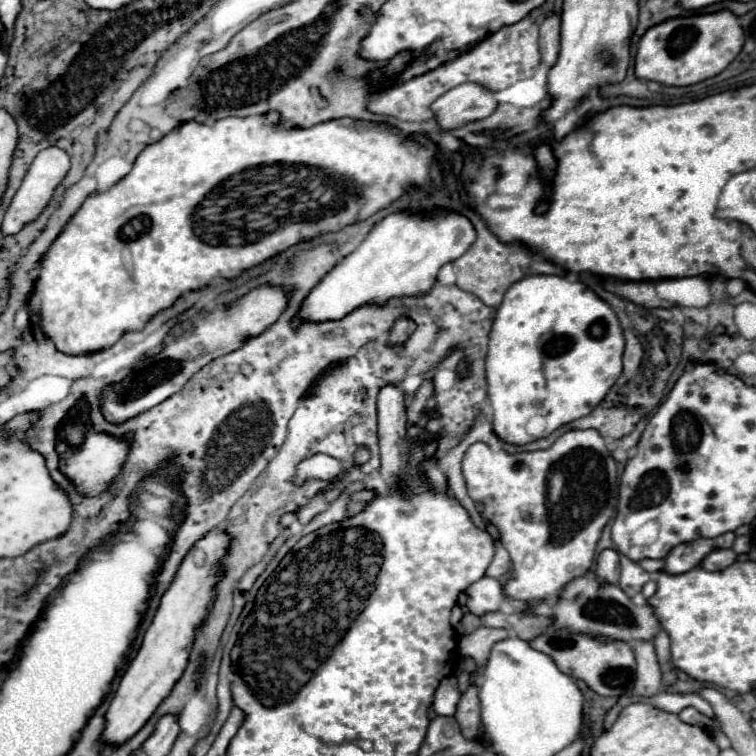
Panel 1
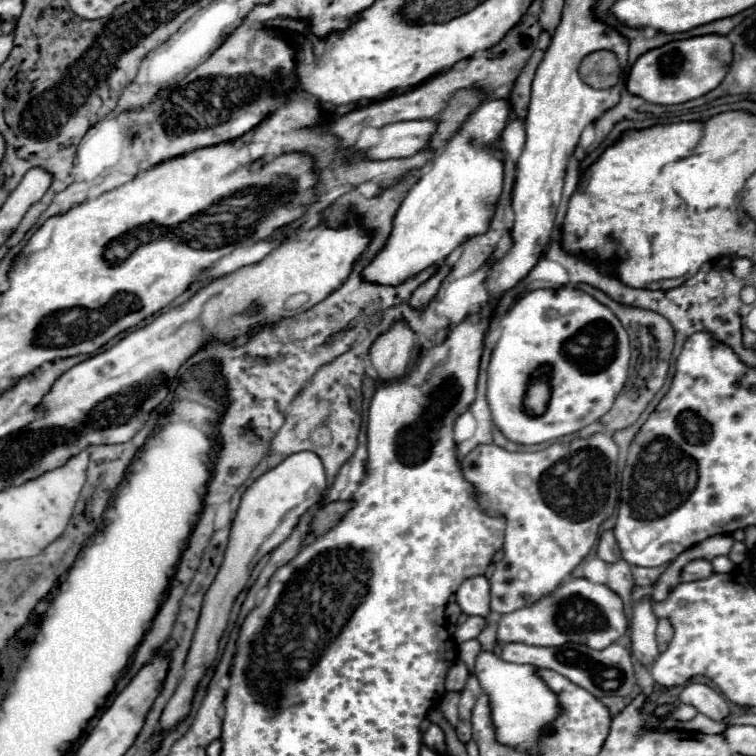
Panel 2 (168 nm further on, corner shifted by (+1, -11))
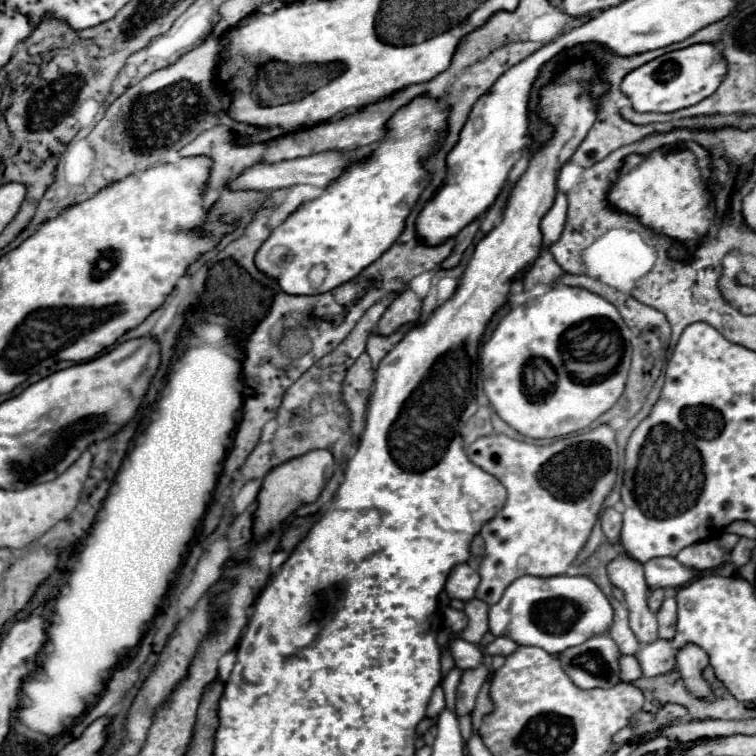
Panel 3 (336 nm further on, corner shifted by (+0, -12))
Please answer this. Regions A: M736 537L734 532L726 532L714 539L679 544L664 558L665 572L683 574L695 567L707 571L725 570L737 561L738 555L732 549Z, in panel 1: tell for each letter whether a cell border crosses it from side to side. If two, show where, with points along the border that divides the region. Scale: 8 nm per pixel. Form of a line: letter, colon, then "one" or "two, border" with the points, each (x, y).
A: two, border (731, 549), (719, 548), (711, 551), (700, 562), (700, 566)

